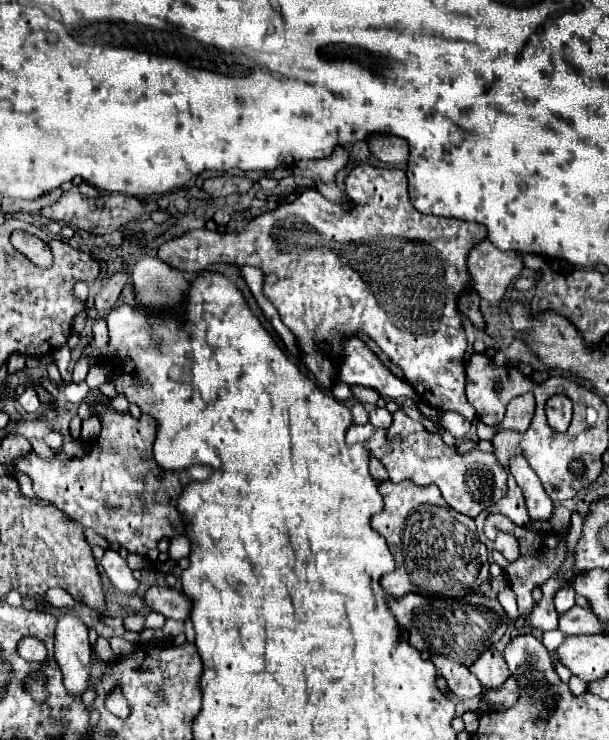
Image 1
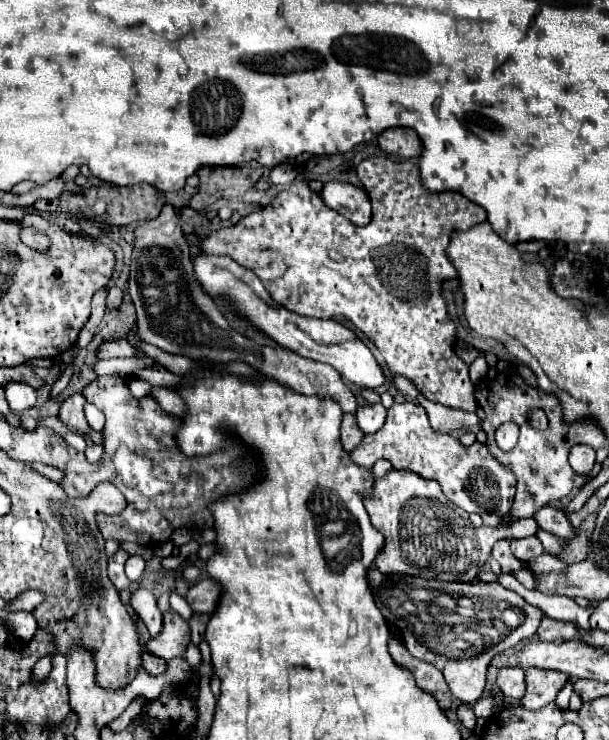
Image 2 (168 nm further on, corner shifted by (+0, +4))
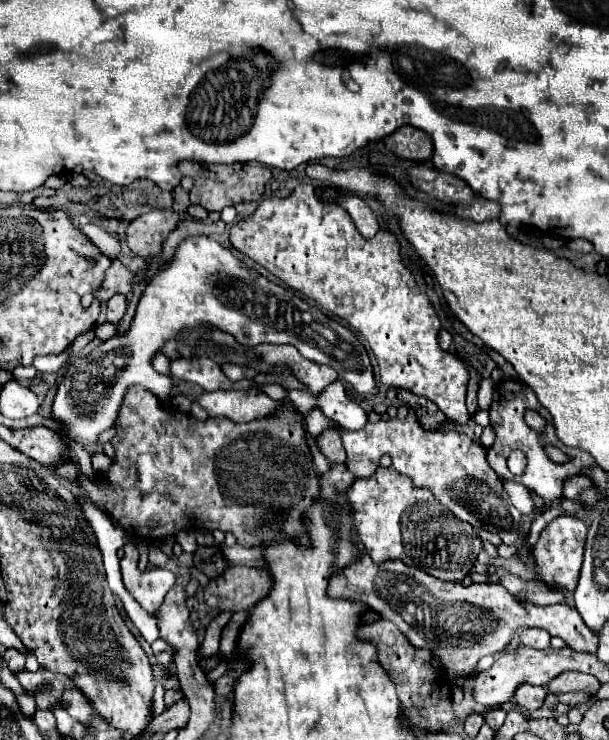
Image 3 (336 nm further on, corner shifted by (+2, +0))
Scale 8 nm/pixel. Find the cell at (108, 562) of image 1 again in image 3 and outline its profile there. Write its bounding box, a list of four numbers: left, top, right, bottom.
[121,543,175,615]

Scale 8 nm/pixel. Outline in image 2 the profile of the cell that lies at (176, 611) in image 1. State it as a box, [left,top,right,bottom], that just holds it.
[185,579,219,613]

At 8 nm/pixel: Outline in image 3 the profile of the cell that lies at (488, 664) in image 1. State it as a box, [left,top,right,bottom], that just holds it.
[515,685,547,711]

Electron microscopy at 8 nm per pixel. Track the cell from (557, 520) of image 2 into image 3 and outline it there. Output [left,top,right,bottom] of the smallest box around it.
[533,515,587,593]

